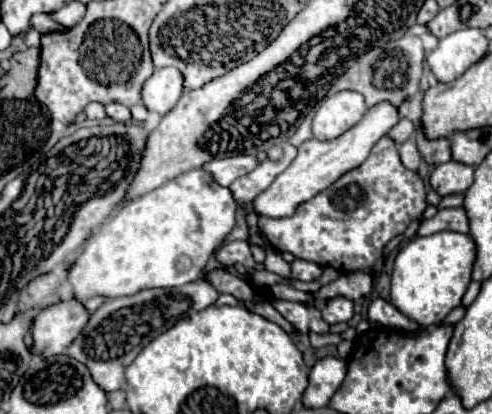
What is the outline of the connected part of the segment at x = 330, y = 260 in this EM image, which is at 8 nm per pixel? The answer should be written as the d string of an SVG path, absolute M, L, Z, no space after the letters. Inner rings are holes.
M383 136L373 146L369 158L361 166L343 174L325 192L303 202L297 208L295 216L285 218L285 220L271 220L265 216L259 216L259 228L261 228L263 236L271 242L271 246L275 246L279 252L291 252L295 258L315 262L323 268L331 266L339 272L361 270L371 276L377 276L385 262L383 248L387 246L387 242L393 240L395 236L403 234L407 230L407 226L411 224L411 220L417 220L423 216L423 212L427 208L425 194L427 192L425 192L421 176L415 170L409 170L403 166L395 142L389 136Z

